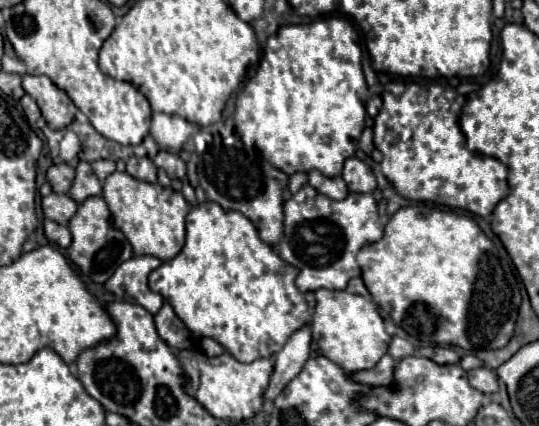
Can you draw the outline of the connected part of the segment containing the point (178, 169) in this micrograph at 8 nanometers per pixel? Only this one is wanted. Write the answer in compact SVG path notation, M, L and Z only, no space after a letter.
M161 150L155 156L155 164L157 164L157 168L163 168L169 174L169 178L185 178L185 162L181 160L181 156L177 156L173 152Z

